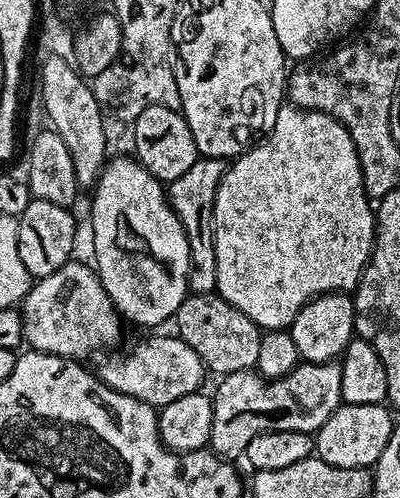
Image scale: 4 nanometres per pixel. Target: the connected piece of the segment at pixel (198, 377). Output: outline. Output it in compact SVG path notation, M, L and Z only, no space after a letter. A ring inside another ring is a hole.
M179 335L172 337L148 337L145 341L140 341L129 353L112 353L109 357L104 357L100 361L100 366L94 369L97 377L104 384L110 386L114 391L130 395L142 403L153 407L163 407L174 403L174 399L182 399L182 395L190 395L201 388L200 385L206 376L206 370L202 359L198 359L198 351L190 347Z

